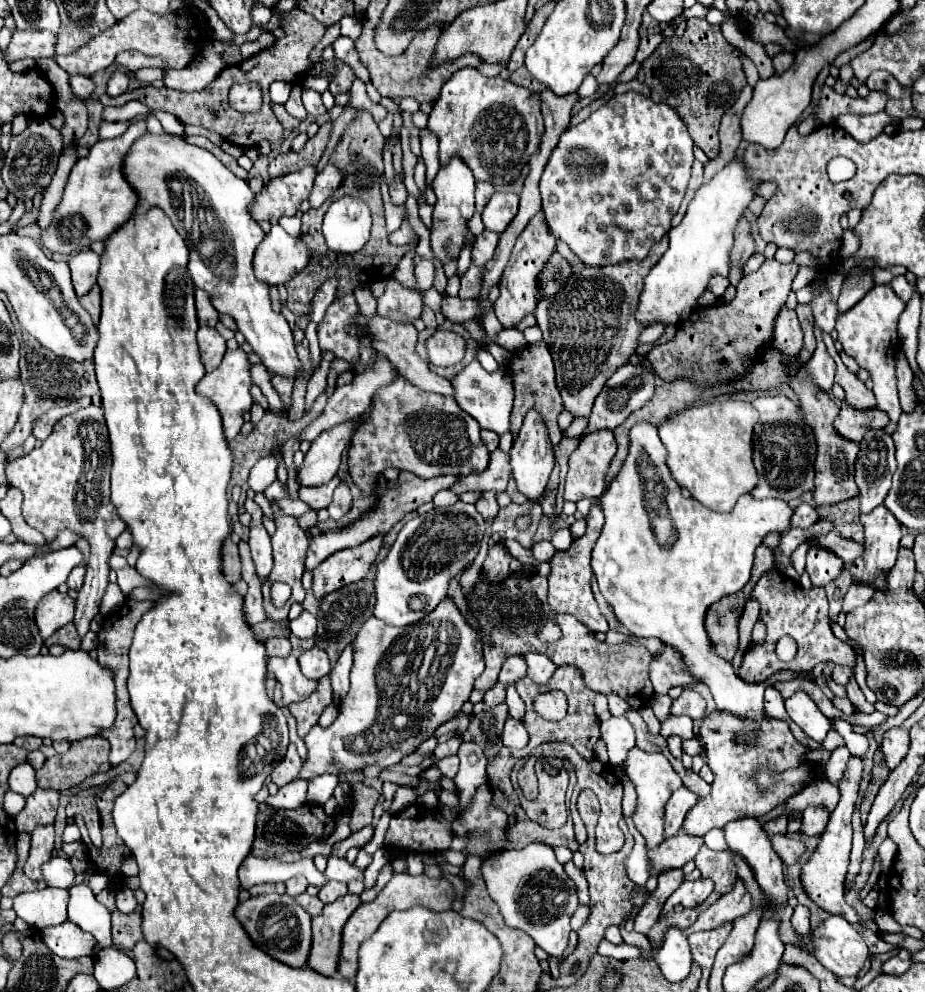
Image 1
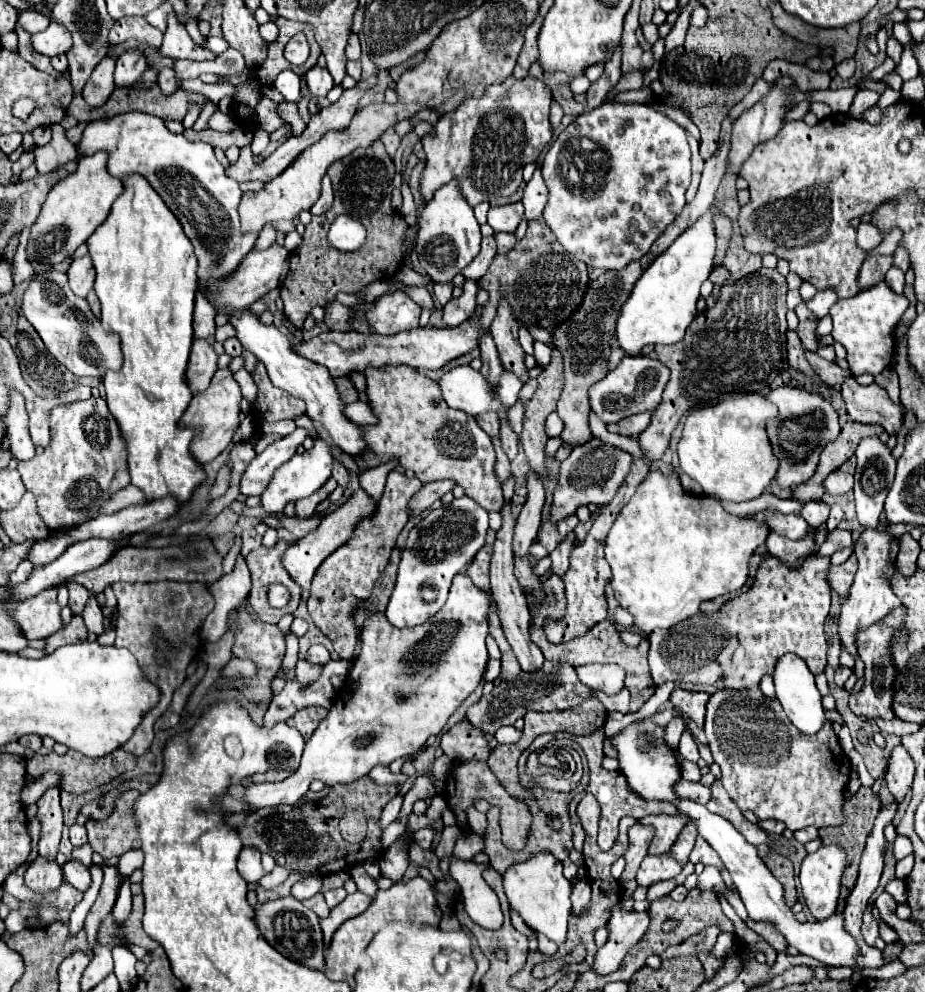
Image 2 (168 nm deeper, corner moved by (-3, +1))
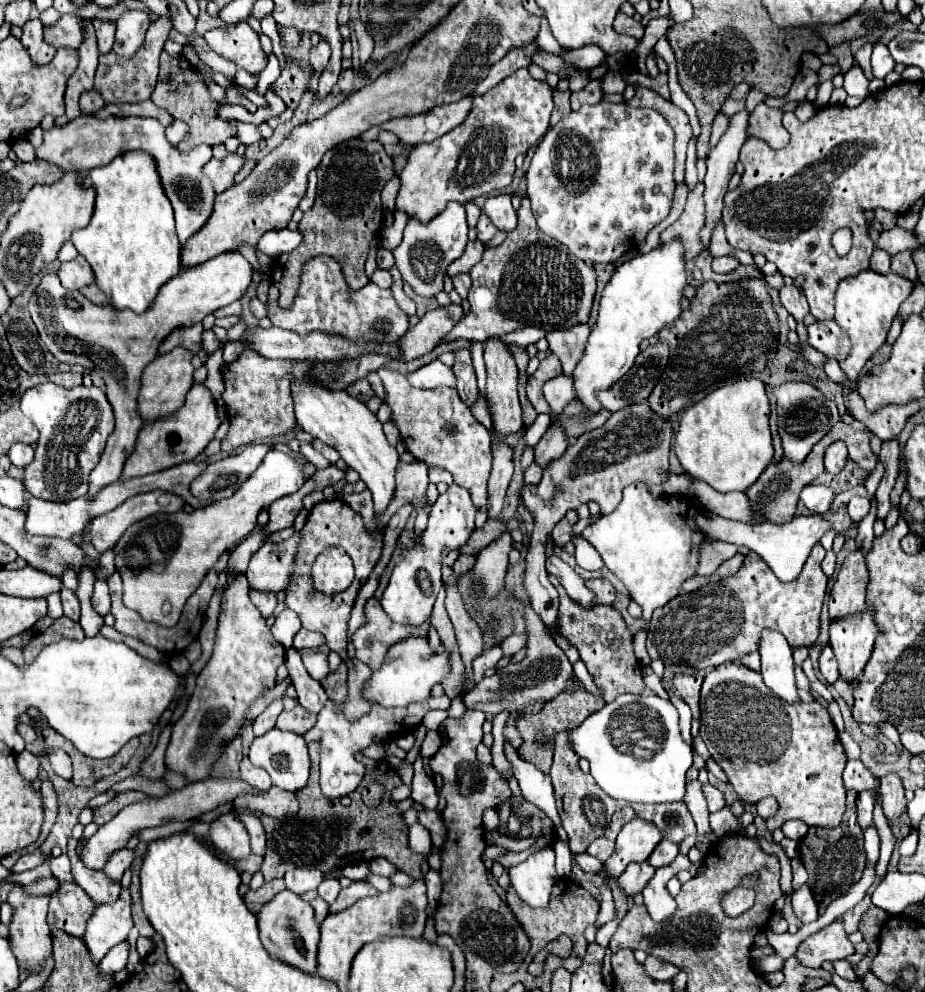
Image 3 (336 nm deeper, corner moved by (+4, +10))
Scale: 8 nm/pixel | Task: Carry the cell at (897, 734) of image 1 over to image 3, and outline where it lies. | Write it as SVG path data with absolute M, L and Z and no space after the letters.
M893 772L881 778L881 796L883 796L883 812L887 820L895 820L901 812L905 812L905 796L901 778Z

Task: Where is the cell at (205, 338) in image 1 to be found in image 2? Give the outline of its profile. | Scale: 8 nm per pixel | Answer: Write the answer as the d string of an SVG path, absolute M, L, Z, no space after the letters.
M196 339L186 367L186 383L190 383L188 387L192 395L202 393L210 385L210 379L216 373L216 361L218 361L218 355L214 353L214 349L206 341Z

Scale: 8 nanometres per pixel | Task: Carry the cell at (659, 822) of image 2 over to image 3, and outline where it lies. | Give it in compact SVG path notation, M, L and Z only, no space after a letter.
M639 816L629 820L617 836L617 846L613 856L605 862L609 876L611 878L621 876L627 864L647 860L655 850L655 846L661 842L661 838L663 834L653 822L647 822Z

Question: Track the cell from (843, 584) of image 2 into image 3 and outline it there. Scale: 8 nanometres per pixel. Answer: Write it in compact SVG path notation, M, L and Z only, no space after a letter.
M861 550L849 552L841 564L837 580L831 588L829 616L839 618L845 614L861 612L863 604L865 604L867 582L869 582L869 576L867 576L867 568L865 568Z

